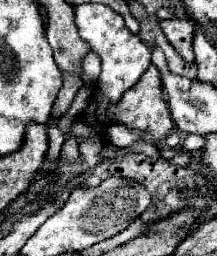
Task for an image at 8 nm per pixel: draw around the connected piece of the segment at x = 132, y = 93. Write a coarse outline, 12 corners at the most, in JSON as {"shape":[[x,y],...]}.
{"shape":[[150,65],[108,117],[148,143],[164,141],[174,123],[160,71]]}

